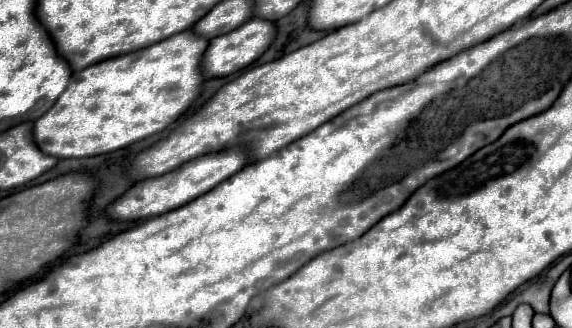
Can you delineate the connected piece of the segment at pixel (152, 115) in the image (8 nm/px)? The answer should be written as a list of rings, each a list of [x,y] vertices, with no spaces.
[[[185,30],[155,46],[73,72],[67,90],[33,126],[37,146],[49,156],[85,158],[121,150],[163,132],[201,94],[205,82],[201,60],[207,46],[207,38],[197,36],[195,30]]]

